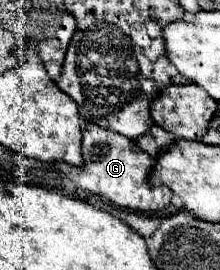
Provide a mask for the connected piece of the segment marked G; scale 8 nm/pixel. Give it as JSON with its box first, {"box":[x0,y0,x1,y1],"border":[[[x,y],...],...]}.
{"box":[65,124,173,212],"border":[[[83,124],[83,156],[85,156],[85,166],[75,168],[75,166],[65,166],[65,174],[73,184],[79,188],[97,194],[101,198],[111,200],[113,204],[129,210],[141,210],[141,212],[161,212],[171,204],[173,192],[163,186],[163,188],[151,188],[149,186],[149,174],[155,166],[153,156],[147,152],[141,152],[135,142],[129,138],[99,128],[97,124]]]}

